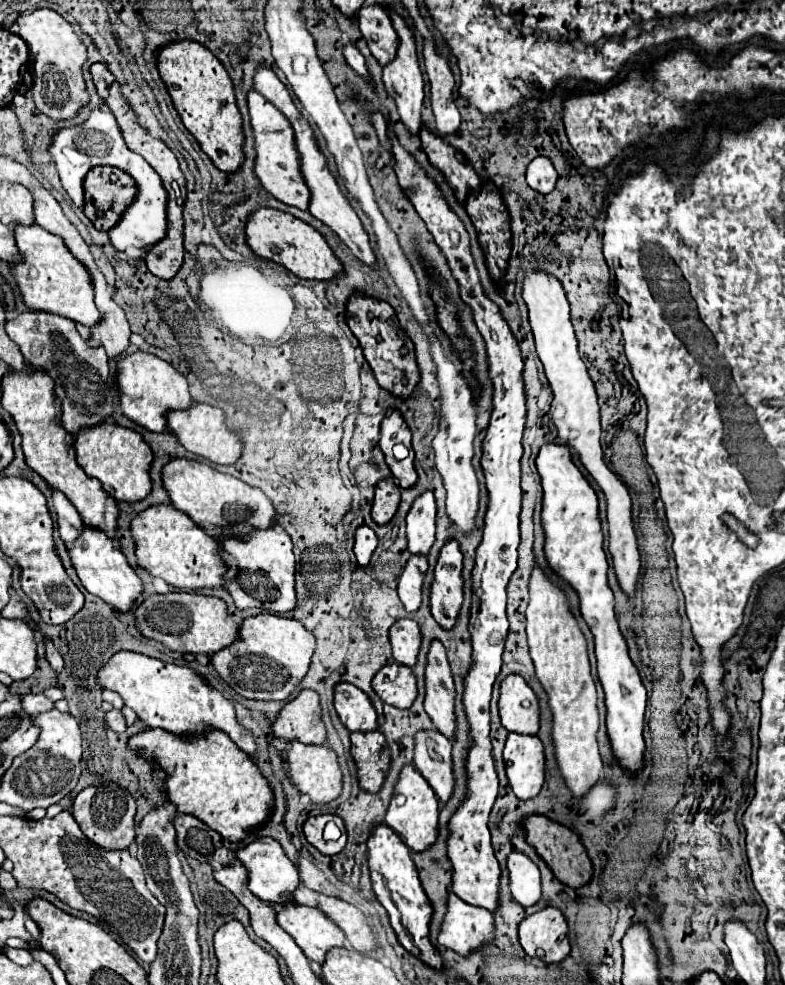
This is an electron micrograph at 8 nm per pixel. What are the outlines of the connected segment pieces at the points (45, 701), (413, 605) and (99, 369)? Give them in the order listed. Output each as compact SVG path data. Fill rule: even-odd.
M24 694L22 698L22 706L28 714L36 716L36 714L42 714L42 712L48 712L54 708L54 702L50 698L46 698L44 694Z
M410 556L400 582L398 582L398 594L408 612L416 612L422 604L422 584L428 570L426 556Z
M22 312L16 318L6 322L6 332L20 346L26 362L32 368L44 370L54 380L54 392L62 400L62 426L66 428L66 432L76 436L82 428L98 426L98 424L104 424L110 420L116 398L112 398L112 382L108 382L108 378L110 378L108 356L106 356L104 348L90 348L88 340L84 340L78 334L76 324L72 320L60 318L60 316L48 314L48 312Z

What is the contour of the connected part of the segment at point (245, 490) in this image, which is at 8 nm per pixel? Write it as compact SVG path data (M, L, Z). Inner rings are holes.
M176 458L164 466L162 480L164 480L164 488L170 494L172 506L186 512L196 522L196 526L208 530L214 536L244 538L252 530L272 528L278 520L276 508L260 488L248 486L242 480L230 474L222 474L208 464Z

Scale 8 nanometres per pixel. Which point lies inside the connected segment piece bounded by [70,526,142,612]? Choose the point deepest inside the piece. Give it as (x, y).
(103, 570)

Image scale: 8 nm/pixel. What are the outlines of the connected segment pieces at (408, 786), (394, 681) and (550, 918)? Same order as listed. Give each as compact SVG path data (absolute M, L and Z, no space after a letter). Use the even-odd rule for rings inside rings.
M404 766L400 772L400 780L396 784L396 794L386 814L386 826L390 826L404 840L410 852L424 852L438 838L438 812L440 804L430 784L418 770L414 770L414 766Z
M390 664L380 670L380 674L372 680L374 692L386 702L396 708L410 708L418 696L416 676L408 666Z
M548 906L520 924L520 944L528 956L560 962L570 954L568 924L560 908Z

